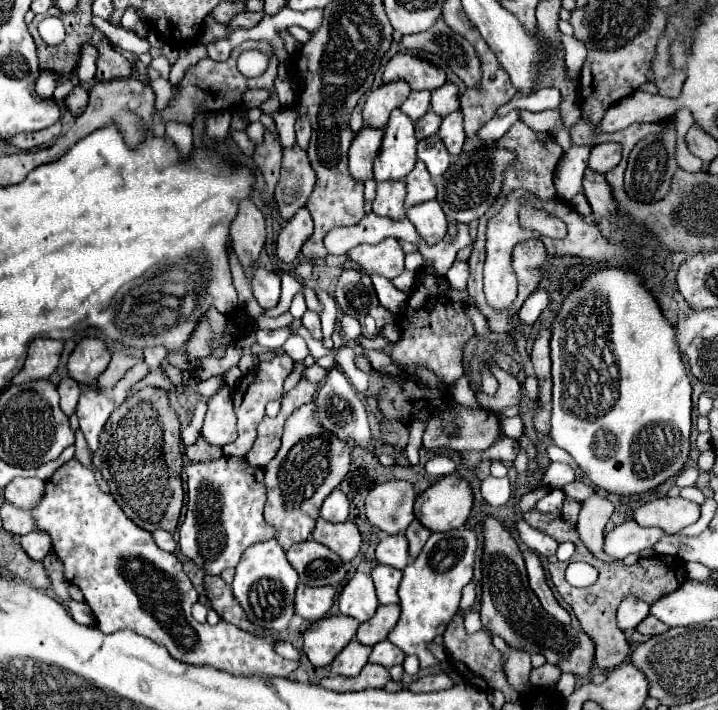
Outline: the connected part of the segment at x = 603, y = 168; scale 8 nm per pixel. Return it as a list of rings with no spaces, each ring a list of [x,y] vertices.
[[[600,143],[590,153],[590,169],[596,173],[608,173],[620,161],[620,145],[618,143]]]

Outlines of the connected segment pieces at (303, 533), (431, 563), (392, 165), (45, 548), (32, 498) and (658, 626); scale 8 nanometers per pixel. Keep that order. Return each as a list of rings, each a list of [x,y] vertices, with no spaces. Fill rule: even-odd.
[[[314,403],[296,409],[284,425],[282,447],[278,455],[264,467],[264,483],[268,501],[264,505],[264,521],[276,529],[276,541],[284,551],[294,543],[308,541],[324,499],[340,485],[350,467],[352,445],[324,431],[314,419]]]
[[[452,529],[444,533],[432,533],[422,553],[404,569],[404,577],[398,589],[402,615],[388,639],[408,655],[418,655],[420,669],[438,665],[438,659],[428,653],[426,643],[436,635],[442,635],[448,621],[456,615],[464,585],[470,583],[474,573],[474,555],[478,549],[478,535],[472,529]]]
[[[394,109],[386,127],[380,153],[374,161],[374,179],[404,179],[416,165],[414,123],[400,109]]]
[[[32,531],[24,537],[20,537],[20,545],[32,559],[42,561],[48,555],[48,551],[52,549],[52,537],[42,531]]]
[[[14,477],[6,487],[4,487],[4,497],[12,501],[16,507],[34,507],[38,499],[42,497],[44,491],[44,481],[42,479],[24,479],[24,477]]]
[[[648,615],[646,621],[642,625],[638,625],[638,633],[644,633],[644,635],[660,635],[660,633],[666,633],[670,627],[664,625],[662,621],[658,621],[654,615]]]

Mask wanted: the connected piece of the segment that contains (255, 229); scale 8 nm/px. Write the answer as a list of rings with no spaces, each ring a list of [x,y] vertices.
[[[244,199],[238,205],[236,219],[230,225],[230,237],[242,267],[246,269],[254,265],[266,241],[266,227],[264,227],[264,215],[250,199]]]

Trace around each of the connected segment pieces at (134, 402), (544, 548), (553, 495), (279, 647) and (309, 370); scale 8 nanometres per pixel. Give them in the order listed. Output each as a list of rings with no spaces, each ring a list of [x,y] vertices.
[[[144,387],[134,397],[126,399],[118,409],[112,411],[108,425],[104,425],[104,433],[100,433],[100,449],[92,453],[92,465],[100,469],[104,481],[110,487],[112,497],[124,509],[124,513],[136,521],[146,531],[166,529],[170,533],[176,531],[184,489],[182,489],[182,449],[180,449],[180,421],[176,411],[170,405],[168,393],[158,387]]]
[[[518,521],[516,523],[516,529],[518,529],[518,535],[520,535],[520,541],[534,553],[538,555],[554,555],[556,553],[556,547],[558,543],[552,541],[552,537],[548,537],[546,533],[530,527],[526,521]]]
[[[552,489],[544,499],[540,499],[538,503],[536,503],[536,509],[540,509],[540,511],[552,511],[552,513],[560,513],[562,511],[562,501],[560,501],[560,495],[564,495],[562,493],[562,489]]]
[[[280,641],[275,644],[274,649],[284,659],[298,661],[300,659],[300,654],[294,646],[287,641]]]
[[[316,364],[307,367],[305,371],[302,373],[303,379],[313,383],[319,383],[320,381],[324,380],[326,376],[327,370]]]

